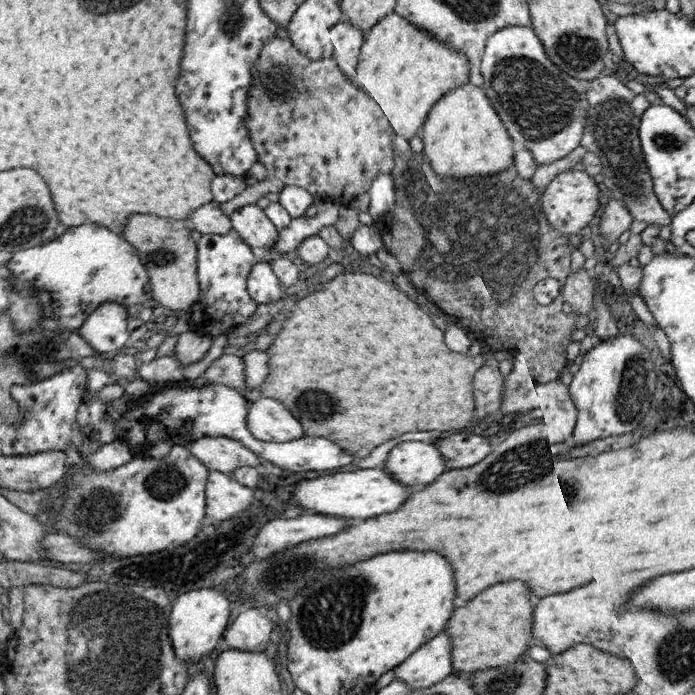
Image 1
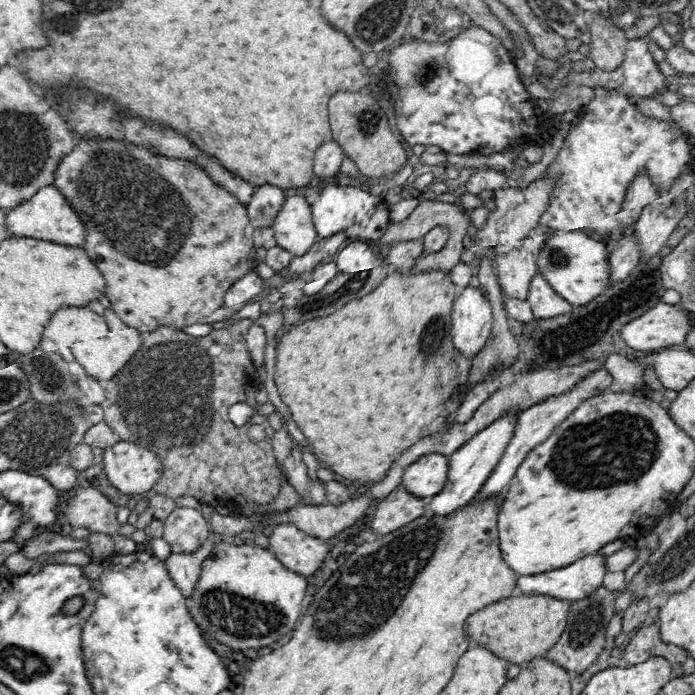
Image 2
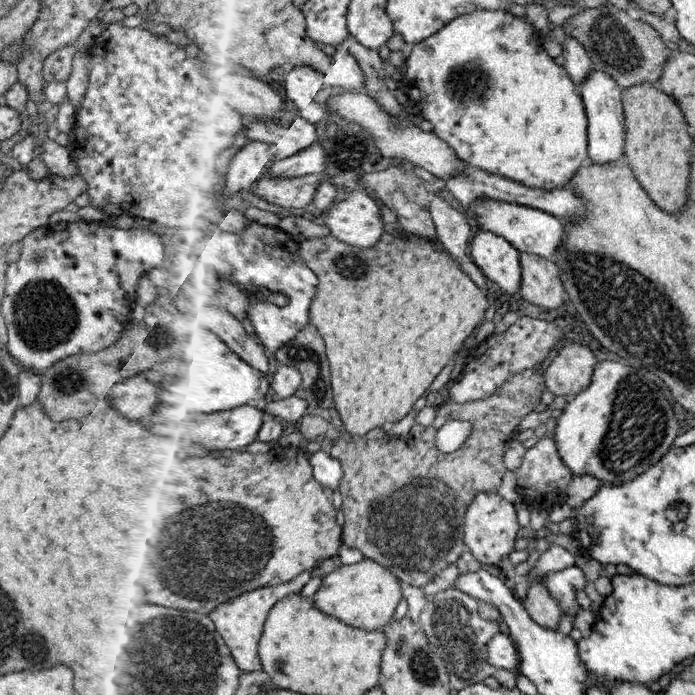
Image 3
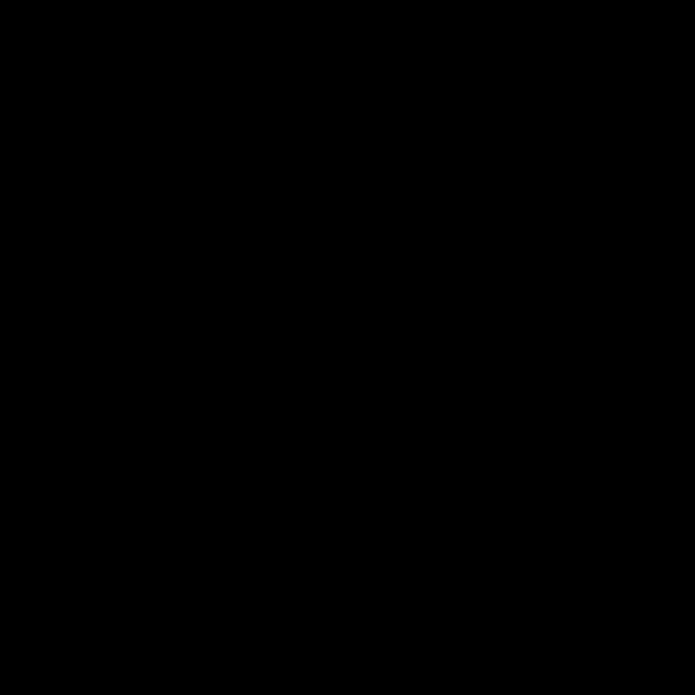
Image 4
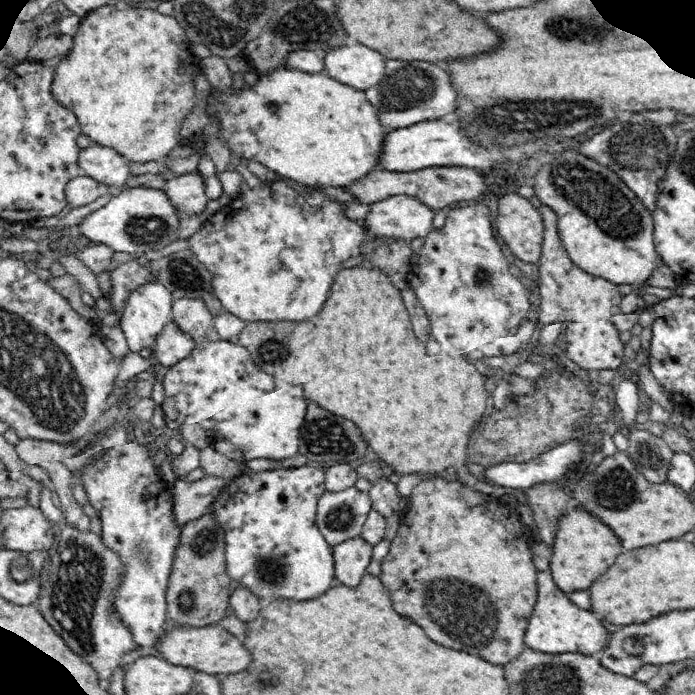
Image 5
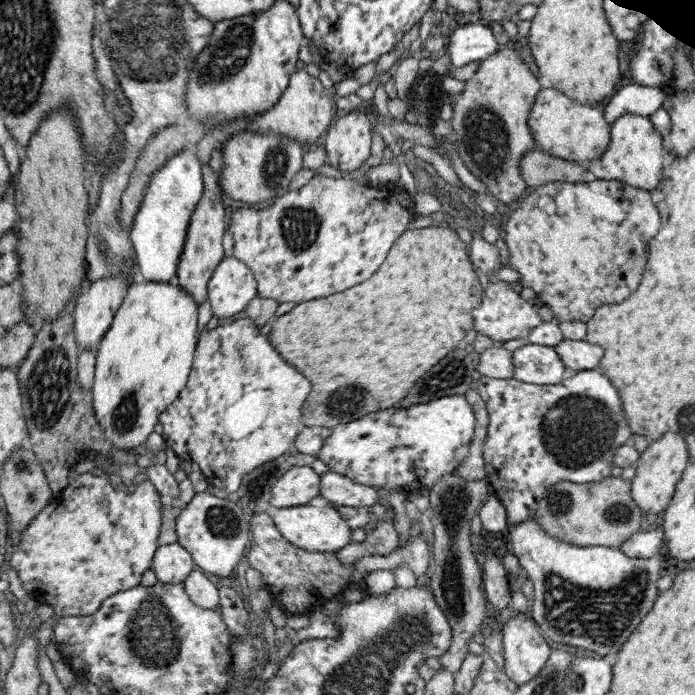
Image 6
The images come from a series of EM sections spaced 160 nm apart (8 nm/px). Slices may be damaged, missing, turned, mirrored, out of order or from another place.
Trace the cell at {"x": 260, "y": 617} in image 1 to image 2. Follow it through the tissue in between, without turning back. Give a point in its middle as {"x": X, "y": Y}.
{"x": 674, "y": 367}

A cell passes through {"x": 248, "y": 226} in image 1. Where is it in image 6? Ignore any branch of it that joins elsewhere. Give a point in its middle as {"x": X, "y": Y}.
{"x": 576, "y": 355}

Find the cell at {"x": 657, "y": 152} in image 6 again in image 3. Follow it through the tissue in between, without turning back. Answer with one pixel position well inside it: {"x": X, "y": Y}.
{"x": 240, "y": 619}

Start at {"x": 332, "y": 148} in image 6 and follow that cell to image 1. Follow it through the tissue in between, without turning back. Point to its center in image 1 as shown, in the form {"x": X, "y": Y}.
{"x": 570, "y": 200}

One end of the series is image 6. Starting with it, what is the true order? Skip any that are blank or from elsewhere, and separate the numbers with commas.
6, 5, 3, 2, 1

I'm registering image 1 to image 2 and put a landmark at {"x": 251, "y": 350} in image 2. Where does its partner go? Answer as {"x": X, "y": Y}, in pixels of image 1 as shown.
{"x": 380, "y": 235}

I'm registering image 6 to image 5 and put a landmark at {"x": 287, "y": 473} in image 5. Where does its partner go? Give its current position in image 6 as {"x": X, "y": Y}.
{"x": 483, "y": 408}

